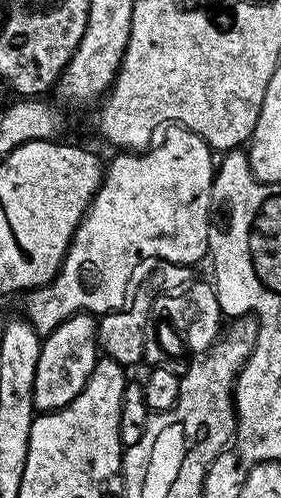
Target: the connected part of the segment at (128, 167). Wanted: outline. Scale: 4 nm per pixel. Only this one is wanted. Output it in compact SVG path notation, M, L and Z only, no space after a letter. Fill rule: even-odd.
M170 127L165 133L166 141L159 140L145 151L115 152L115 157L105 166L102 186L96 191L84 219L74 232L54 280L25 294L25 320L33 325L39 335L56 331L64 319L77 313L101 315L123 308L127 304L126 292L130 289L134 268L149 257L158 257L159 262L171 261L174 265L194 267L201 257L203 260L207 256L210 247L210 196L216 168L215 154L206 140L190 129Z

